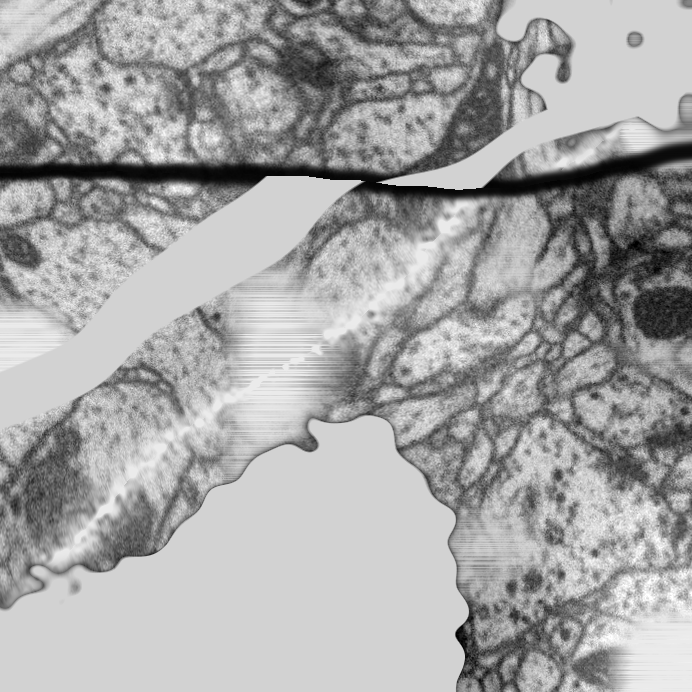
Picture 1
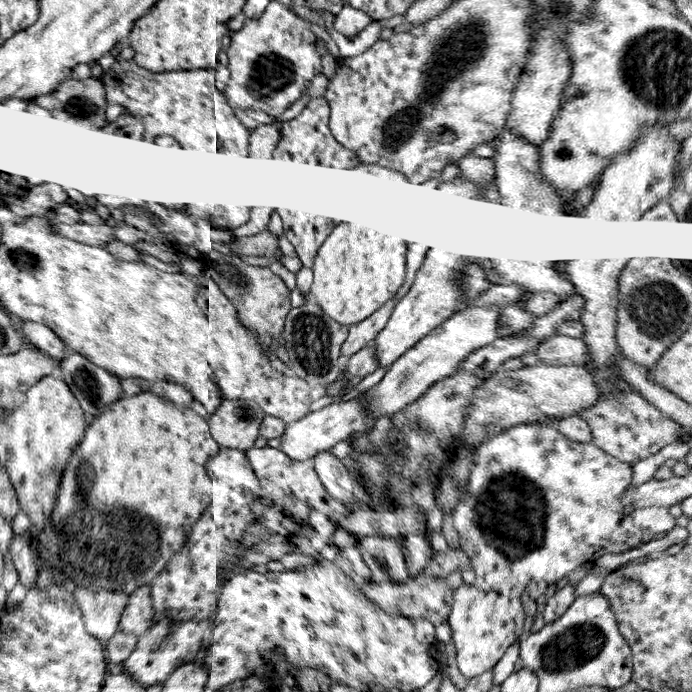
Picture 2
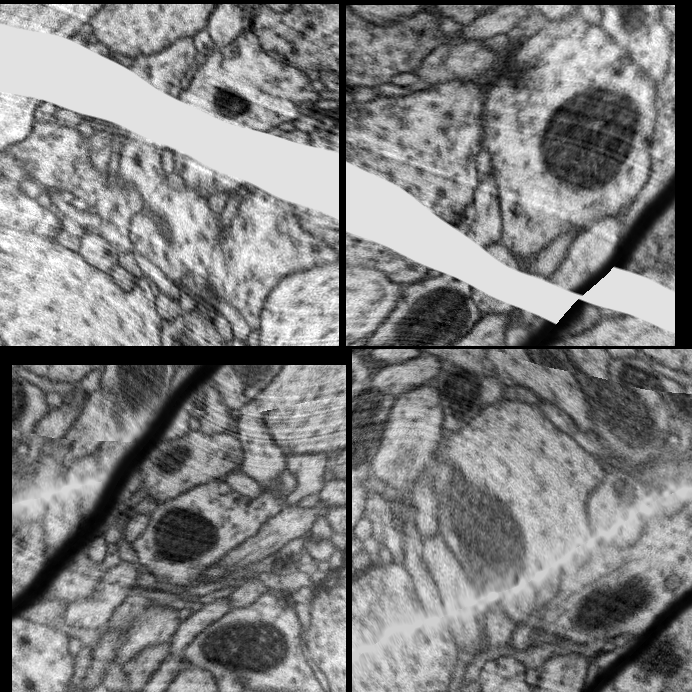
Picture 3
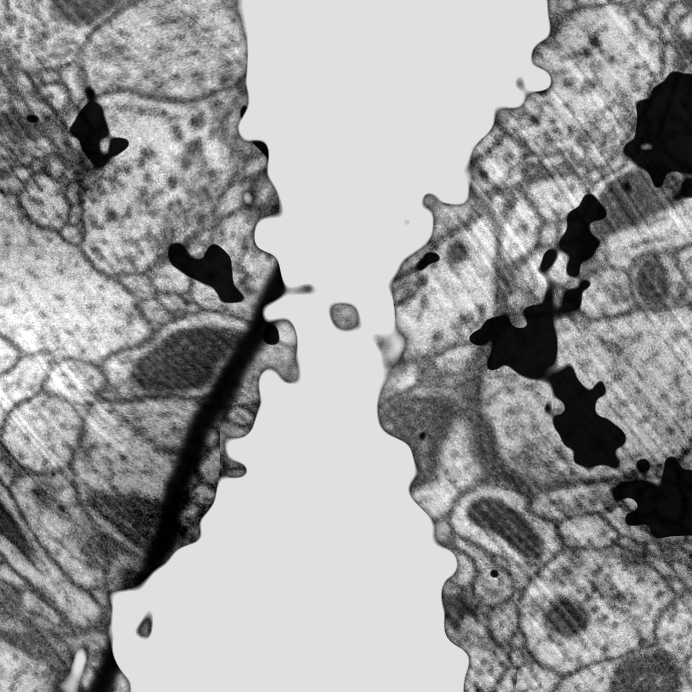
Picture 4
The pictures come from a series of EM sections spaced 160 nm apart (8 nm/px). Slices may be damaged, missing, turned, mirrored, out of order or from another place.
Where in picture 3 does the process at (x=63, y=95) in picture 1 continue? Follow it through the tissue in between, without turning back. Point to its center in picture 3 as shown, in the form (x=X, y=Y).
(x=198, y=250)

